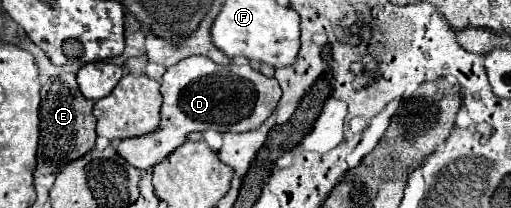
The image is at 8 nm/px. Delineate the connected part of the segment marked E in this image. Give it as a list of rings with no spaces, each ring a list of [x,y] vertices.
[[[42,88],[40,104],[40,148],[38,168],[40,174],[56,174],[60,168],[82,158],[94,148],[96,120],[92,116],[92,100],[86,100],[78,88]]]

